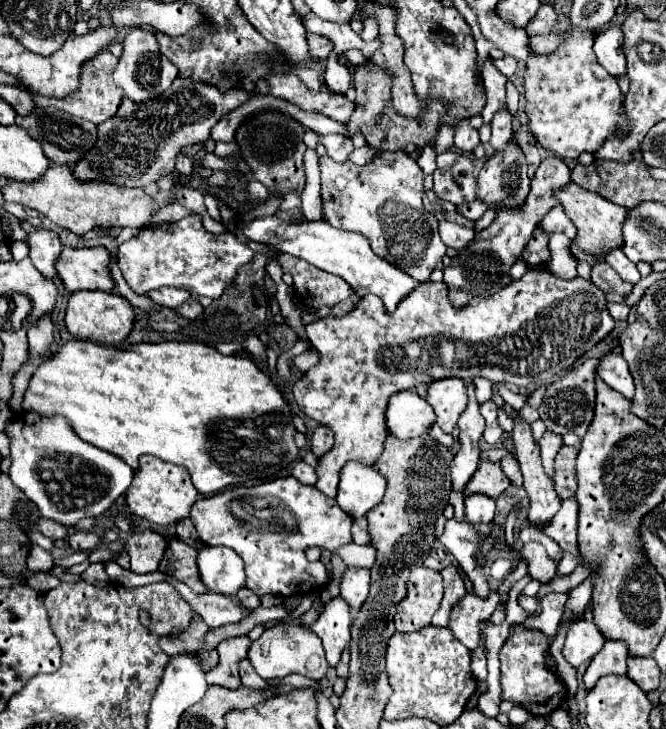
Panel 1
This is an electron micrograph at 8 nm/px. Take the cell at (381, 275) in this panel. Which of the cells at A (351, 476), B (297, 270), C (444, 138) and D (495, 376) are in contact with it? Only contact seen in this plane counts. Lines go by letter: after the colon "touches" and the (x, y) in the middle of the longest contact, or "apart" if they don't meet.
A: apart
B: touches (320, 269)
C: apart
D: touches (383, 301)

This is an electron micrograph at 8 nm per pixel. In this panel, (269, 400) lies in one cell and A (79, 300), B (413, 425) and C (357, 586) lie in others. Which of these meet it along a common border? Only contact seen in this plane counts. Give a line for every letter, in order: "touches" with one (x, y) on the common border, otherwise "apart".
A: touches (97, 342)
B: apart
C: apart

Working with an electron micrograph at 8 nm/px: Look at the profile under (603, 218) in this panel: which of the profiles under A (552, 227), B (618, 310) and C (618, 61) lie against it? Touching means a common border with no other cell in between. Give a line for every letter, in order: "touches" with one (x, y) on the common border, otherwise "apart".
A: touches (570, 220)
B: apart
C: apart

